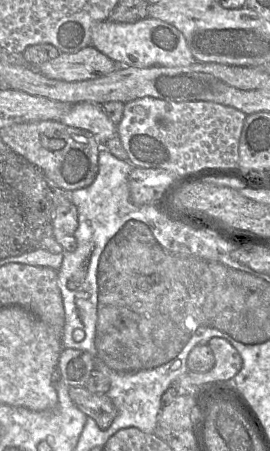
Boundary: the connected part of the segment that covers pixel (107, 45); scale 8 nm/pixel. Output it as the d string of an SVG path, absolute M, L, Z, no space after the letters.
M145 17L133 23L104 20L91 28L91 45L120 66L186 66L195 61L184 35L175 26L156 18Z

